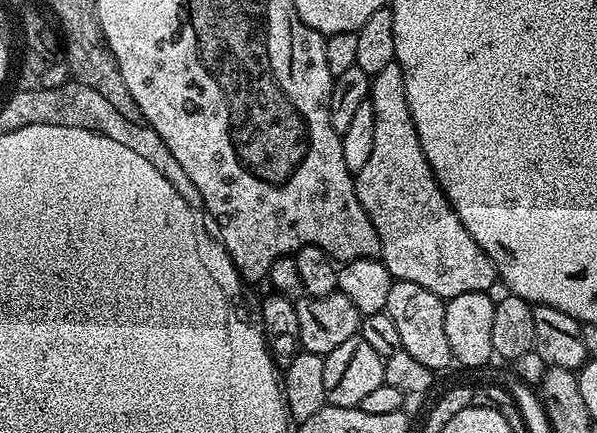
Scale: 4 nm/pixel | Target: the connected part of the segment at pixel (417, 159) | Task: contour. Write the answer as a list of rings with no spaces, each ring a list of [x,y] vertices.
[[[389,63],[386,68],[380,69],[380,73],[372,76],[368,101],[376,117],[376,130],[372,132],[372,153],[364,169],[356,172],[354,188],[360,205],[364,205],[364,213],[368,213],[376,229],[382,250],[380,258],[388,273],[395,281],[412,281],[412,285],[420,285],[428,289],[428,293],[436,293],[436,297],[443,301],[460,297],[460,293],[489,292],[490,286],[499,282],[498,270],[484,249],[472,241],[472,233],[464,229],[424,157],[424,149],[408,109],[408,97],[404,93],[404,73],[398,63]]]

